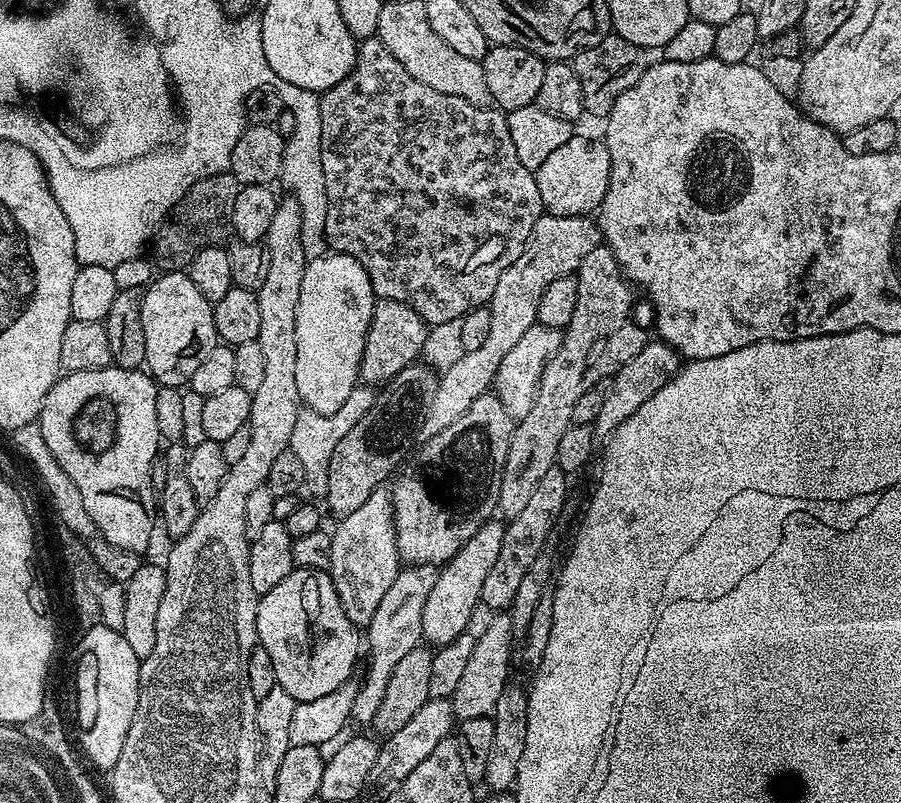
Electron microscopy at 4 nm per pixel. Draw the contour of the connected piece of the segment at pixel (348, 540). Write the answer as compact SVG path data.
M381 486L354 510L354 514L343 517L332 532L330 546L330 575L338 602L346 610L346 618L357 626L367 626L374 618L374 610L382 602L390 582L402 571L402 557L396 545L396 527L392 525L392 494Z

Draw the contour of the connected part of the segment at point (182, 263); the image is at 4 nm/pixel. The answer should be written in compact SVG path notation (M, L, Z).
M231 171L204 176L194 182L194 186L186 190L184 197L168 213L150 241L150 256L155 267L161 273L182 272L187 269L194 254L198 254L198 250L223 245L233 235L234 198L238 198L241 187Z

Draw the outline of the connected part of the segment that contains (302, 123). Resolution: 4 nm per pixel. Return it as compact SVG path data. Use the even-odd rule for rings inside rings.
M274 70L264 76L268 80L266 87L278 90L284 99L284 107L294 114L294 134L290 144L296 147L296 192L294 198L300 206L302 214L302 250L308 260L325 255L329 251L326 230L326 178L322 174L322 110L320 96L310 90L302 90L298 86L290 86L290 82L282 82L278 74L272 76Z

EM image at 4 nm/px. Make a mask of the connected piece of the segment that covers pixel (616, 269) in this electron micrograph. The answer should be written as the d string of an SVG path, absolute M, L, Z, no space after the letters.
M607 246L590 250L574 275L578 282L574 318L570 318L568 327L563 329L561 348L548 359L542 370L530 414L512 429L506 462L500 471L496 503L499 515L504 518L517 516L526 507L530 493L534 486L538 486L538 478L555 465L558 441L573 425L574 402L578 402L586 390L603 385L615 376L616 371L626 366L626 362L630 362L646 343L643 330L631 320L633 289L630 281Z

